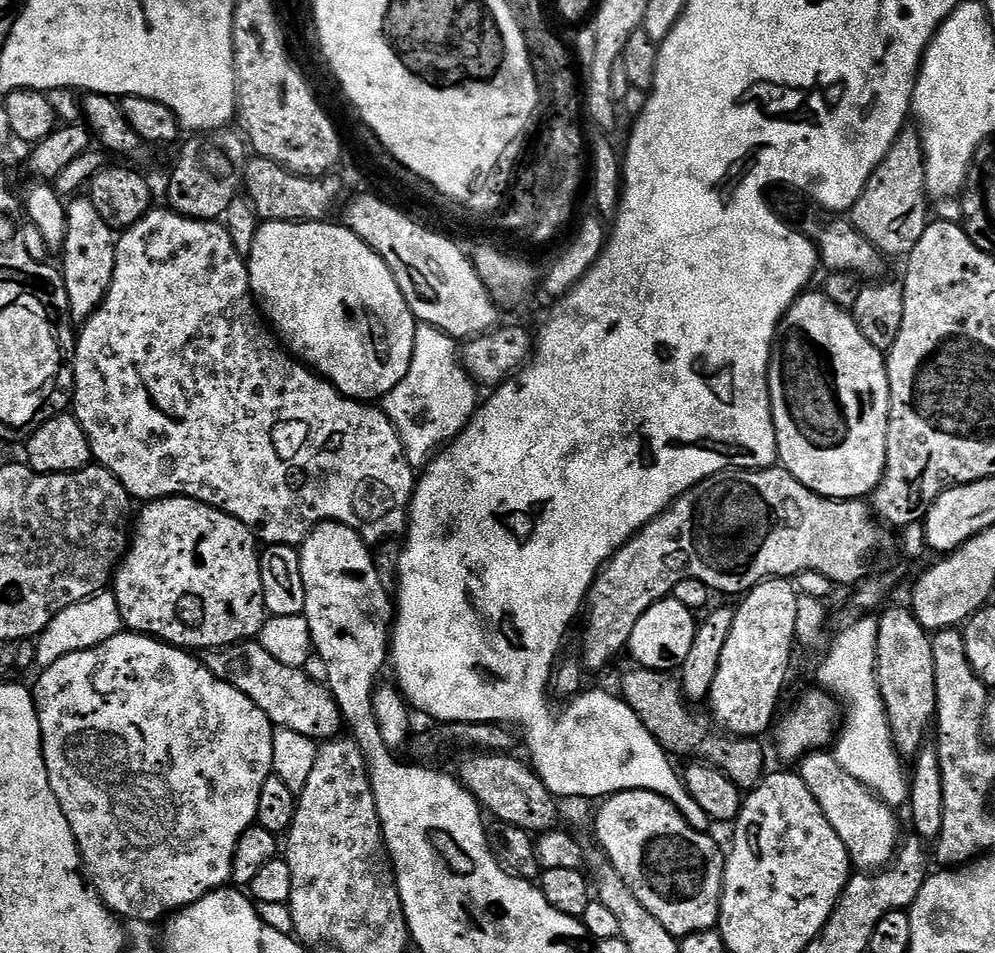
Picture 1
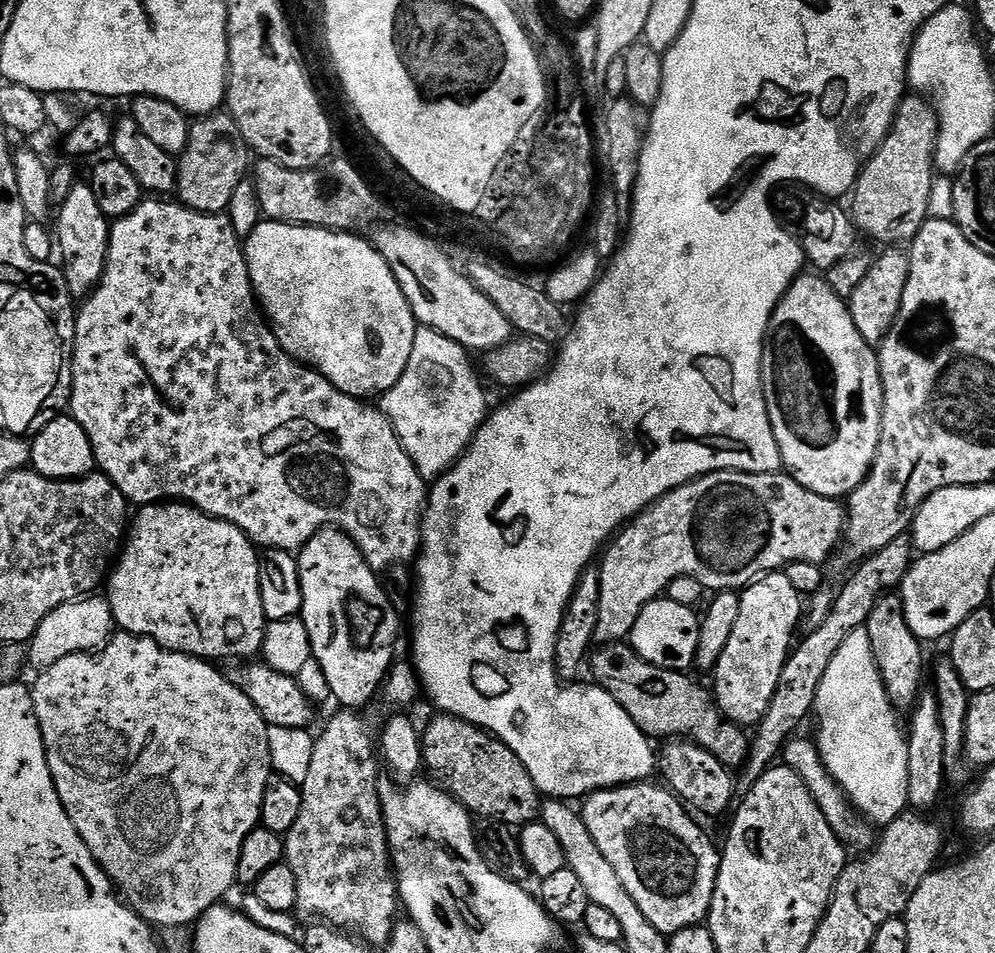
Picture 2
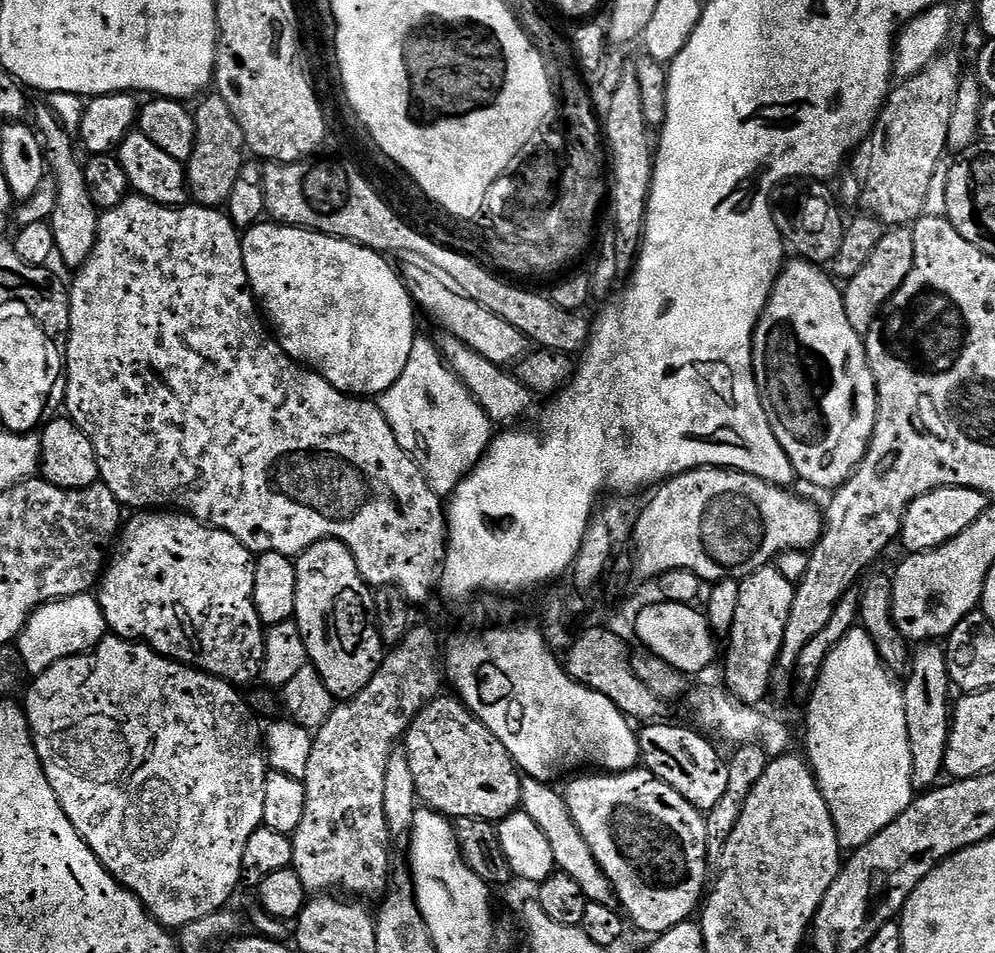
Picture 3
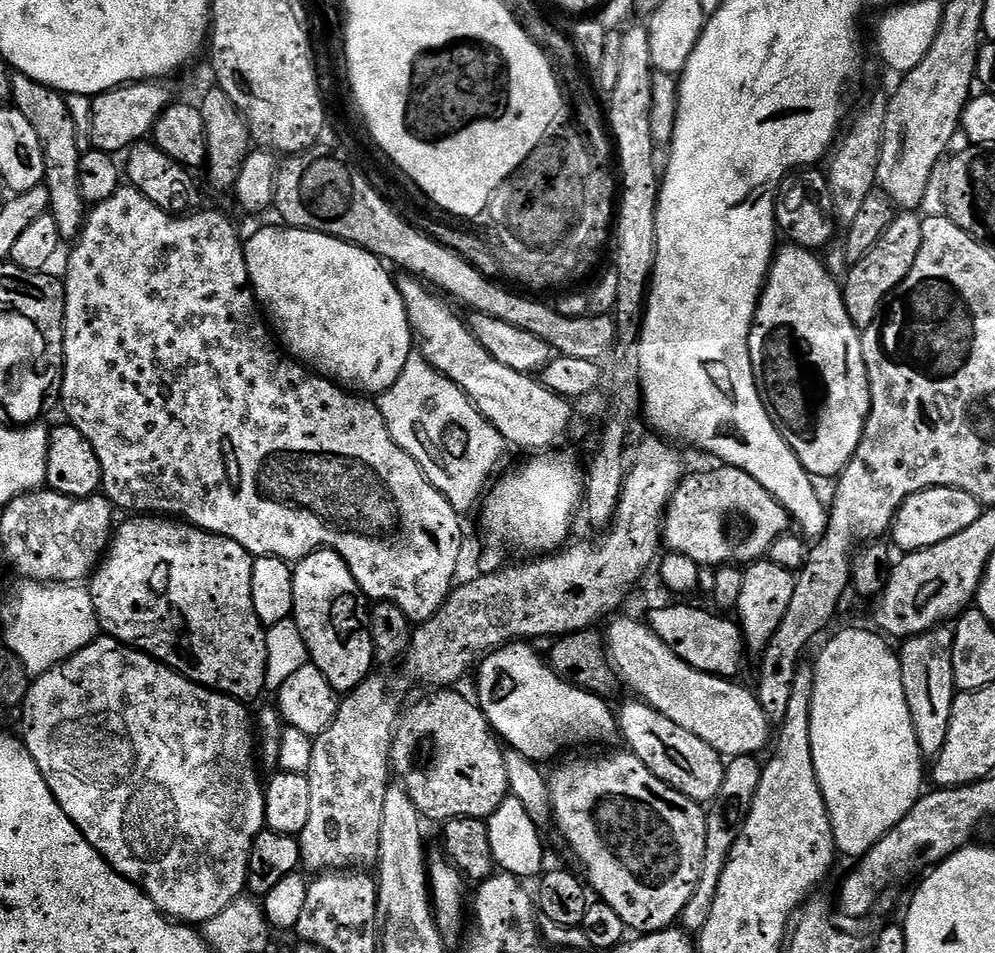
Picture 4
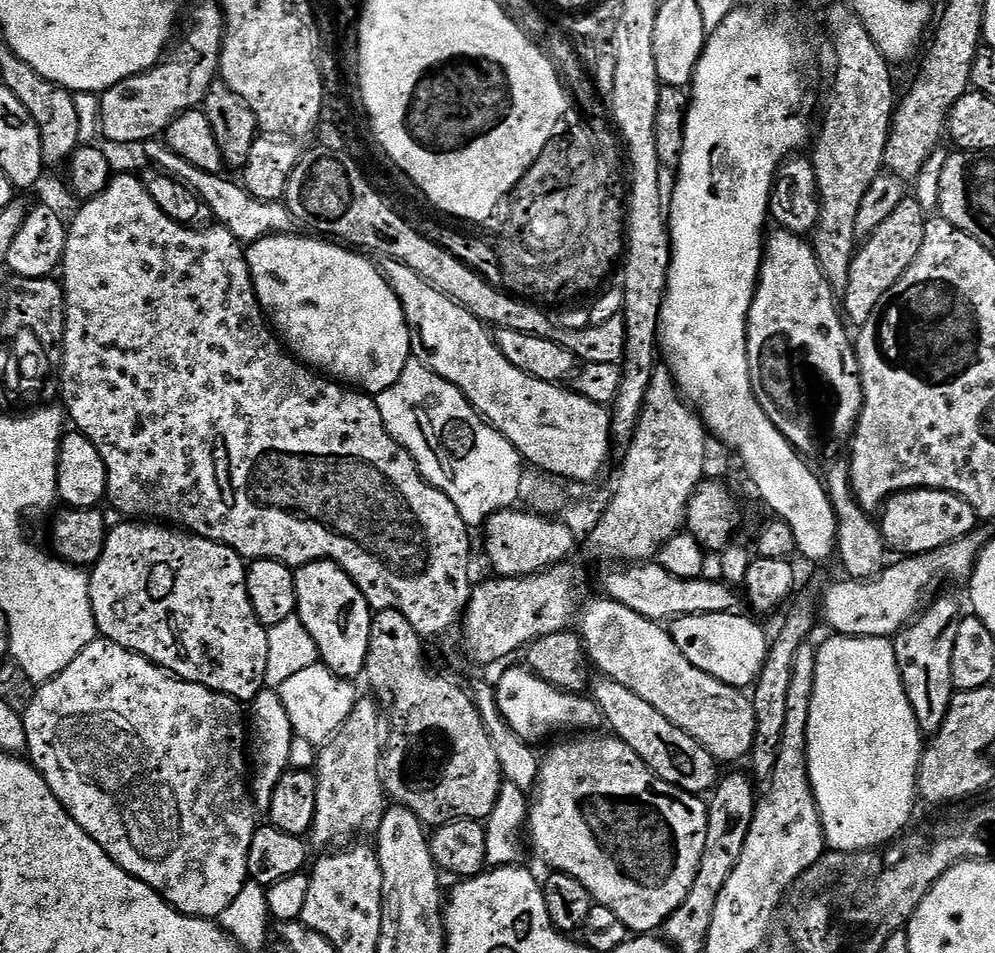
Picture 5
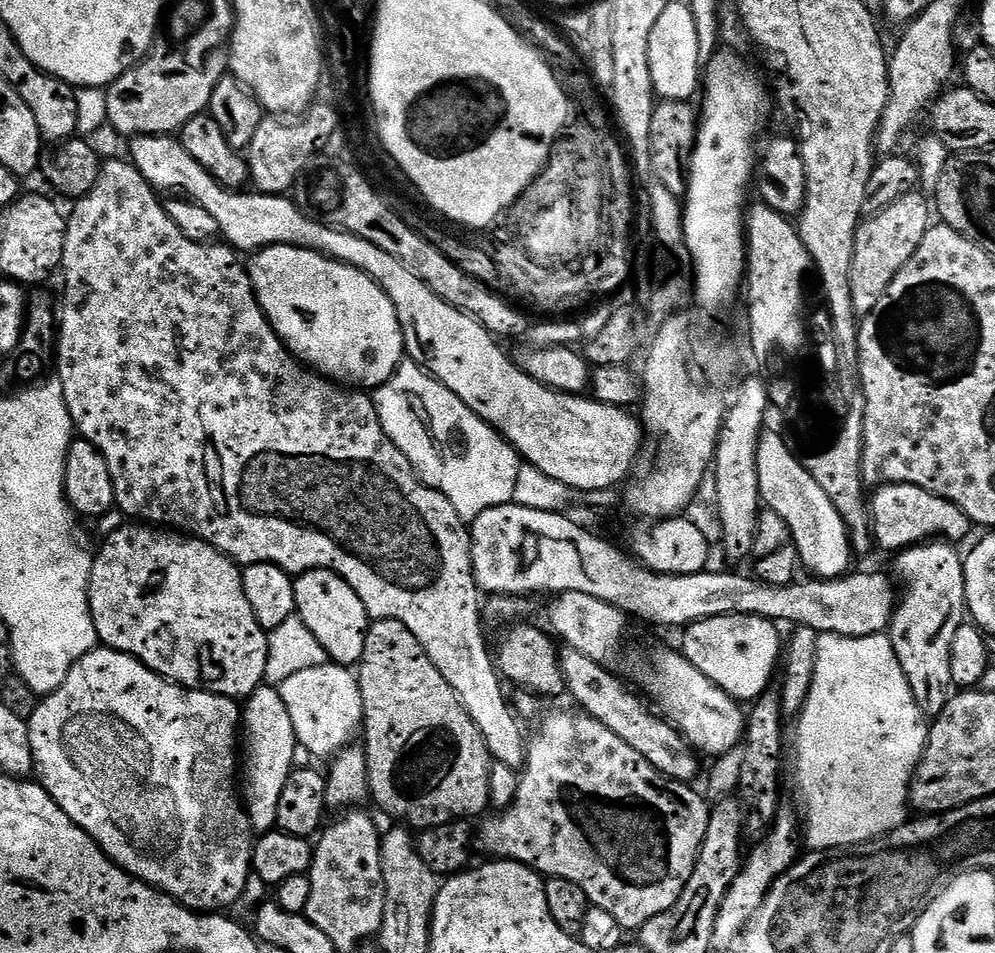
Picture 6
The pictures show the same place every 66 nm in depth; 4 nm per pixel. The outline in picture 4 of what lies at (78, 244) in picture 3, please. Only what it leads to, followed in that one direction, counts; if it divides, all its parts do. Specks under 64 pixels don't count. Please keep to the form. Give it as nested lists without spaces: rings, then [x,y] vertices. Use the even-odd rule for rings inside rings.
[[[16,72],[12,77],[11,103],[18,110],[22,110],[22,114],[26,114],[26,119],[30,121],[30,126],[38,130],[38,142],[42,142],[42,158],[46,162],[44,183],[50,190],[50,215],[54,218],[54,222],[58,222],[61,241],[75,241],[84,228],[86,205],[80,193],[78,178],[78,166],[82,154],[77,145],[77,127],[74,126],[65,93],[57,92],[42,82],[34,82],[34,78],[26,74]]]

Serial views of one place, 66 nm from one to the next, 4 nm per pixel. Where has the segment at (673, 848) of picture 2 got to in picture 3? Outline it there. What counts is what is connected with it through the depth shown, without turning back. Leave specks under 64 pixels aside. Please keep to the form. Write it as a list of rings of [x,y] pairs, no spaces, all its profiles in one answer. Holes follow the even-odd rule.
[[[643,766],[631,768],[628,772],[596,775],[600,776],[577,775],[575,777],[577,780],[569,788],[566,788],[566,799],[568,801],[568,809],[578,826],[578,830],[582,830],[582,838],[586,838],[586,846],[590,846],[590,850],[594,854],[598,866],[602,866],[606,878],[610,878],[612,888],[616,892],[619,907],[626,913],[627,919],[631,923],[633,920],[644,932],[659,934],[670,930],[674,926],[678,926],[682,921],[689,919],[693,915],[692,911],[695,913],[701,907],[702,901],[706,896],[706,885],[710,880],[710,872],[708,876],[708,859],[710,859],[710,853],[708,851],[708,839],[706,838],[705,813],[698,811],[694,806],[690,806],[690,802],[686,802],[686,798],[682,798],[682,794],[678,794],[678,790],[674,790],[666,782],[662,782],[656,775]]]

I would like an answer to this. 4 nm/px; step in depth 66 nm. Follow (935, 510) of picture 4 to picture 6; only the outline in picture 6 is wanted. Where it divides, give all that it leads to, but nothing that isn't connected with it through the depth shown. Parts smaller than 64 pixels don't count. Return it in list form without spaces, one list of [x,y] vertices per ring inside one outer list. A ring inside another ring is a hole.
[[[885,484],[877,487],[870,496],[872,513],[872,535],[875,543],[880,544],[891,554],[899,553],[905,548],[943,538],[948,542],[957,542],[974,528],[973,522],[965,512],[958,510],[954,502],[932,492],[922,490],[913,484]]]

